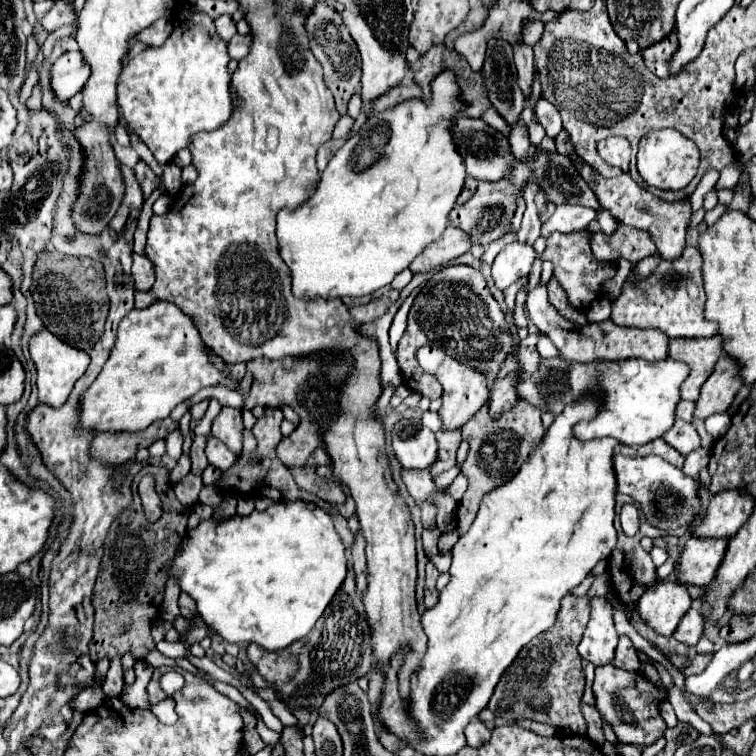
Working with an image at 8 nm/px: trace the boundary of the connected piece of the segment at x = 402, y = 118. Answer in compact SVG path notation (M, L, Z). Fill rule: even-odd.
M444 70L444 74L438 74L438 78L432 80L430 86L430 102L426 100L412 100L412 102L402 102L400 106L392 108L392 110L384 110L376 116L370 116L364 126L346 140L346 144L330 158L326 170L322 172L322 180L318 184L318 190L314 192L314 196L310 200L306 200L300 208L296 208L294 212L288 210L280 210L278 212L278 246L280 246L280 254L284 258L284 262L288 264L288 268L292 270L292 292L298 298L336 298L336 296L364 296L364 294L372 294L378 288L386 286L392 282L392 278L410 266L410 262L436 238L440 238L440 234L444 232L444 228L448 226L448 214L456 204L458 194L462 192L464 180L466 180L466 170L464 170L464 158L460 158L460 152L456 150L456 144L452 144L452 118L456 118L456 114L464 112L464 100L460 98L462 90L456 86L456 74L452 74L452 70Z

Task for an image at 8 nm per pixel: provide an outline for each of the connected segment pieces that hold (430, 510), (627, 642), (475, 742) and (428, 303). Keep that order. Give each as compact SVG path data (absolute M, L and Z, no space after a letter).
M420 504L422 506L422 524L426 530L434 530L436 528L436 508L434 506L426 506L426 504Z
M620 636L620 642L616 646L616 654L612 658L612 664L618 666L618 668L624 668L628 672L638 672L638 668L640 668L638 650L634 648L634 644L628 636Z
M474 718L474 720L466 726L464 734L466 734L466 738L468 738L468 746L478 748L478 746L482 746L482 744L488 742L488 738L490 738L490 728L486 728L478 718Z
M456 264L436 272L418 292L408 314L408 328L402 340L398 342L396 358L404 386L430 400L436 400L442 396L442 386L434 382L434 376L424 374L418 364L410 364L414 350L418 346L424 346L426 340L428 344L438 344L440 348L448 348L446 352L454 352L452 354L454 358L468 360L474 368L496 378L502 358L508 354L512 346L512 338L508 334L504 312L500 304L494 300L492 292L488 290L488 284L480 274L480 270L474 270L472 266Z

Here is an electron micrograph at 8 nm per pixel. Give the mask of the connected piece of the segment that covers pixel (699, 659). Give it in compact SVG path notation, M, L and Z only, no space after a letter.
M696 654L696 658L692 660L692 664L684 670L684 672L686 672L686 676L704 672L704 668L706 668L706 666L708 666L708 662L710 662L710 658L712 658L712 654Z

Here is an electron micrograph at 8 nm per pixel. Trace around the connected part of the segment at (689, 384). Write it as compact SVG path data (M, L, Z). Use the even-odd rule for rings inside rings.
M720 336L712 338L674 338L670 340L670 358L682 360L690 366L690 376L682 384L682 400L696 400L702 382L710 378L712 368L722 356Z

